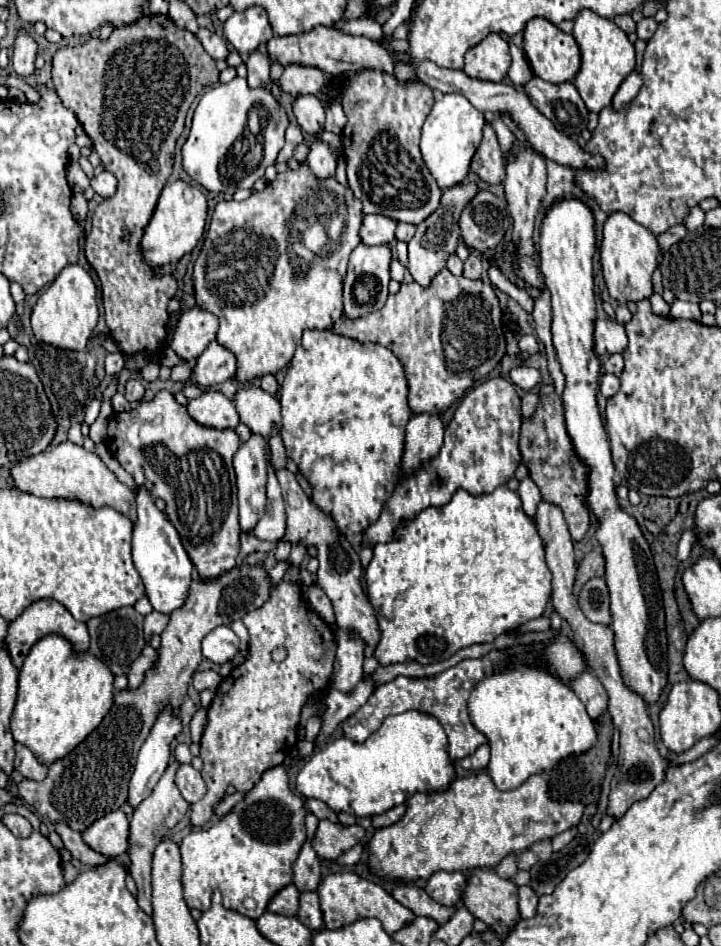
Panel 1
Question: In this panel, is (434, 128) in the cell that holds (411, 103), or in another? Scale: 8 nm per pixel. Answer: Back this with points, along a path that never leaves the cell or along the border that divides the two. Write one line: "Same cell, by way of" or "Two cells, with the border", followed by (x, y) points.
Two cells, with the border (436, 95), (436, 101), (421, 131), (420, 150), (429, 173), (431, 173), (432, 178), (435, 178), (439, 189), (443, 191)

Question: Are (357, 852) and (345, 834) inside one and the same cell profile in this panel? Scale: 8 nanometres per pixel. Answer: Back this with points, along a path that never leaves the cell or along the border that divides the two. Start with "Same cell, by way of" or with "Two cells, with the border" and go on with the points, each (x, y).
Two cells, with the border (333, 861), (337, 859), (339, 855), (342, 855), (345, 851), (351, 849), (351, 847), (358, 845), (360, 842), (365, 842)

